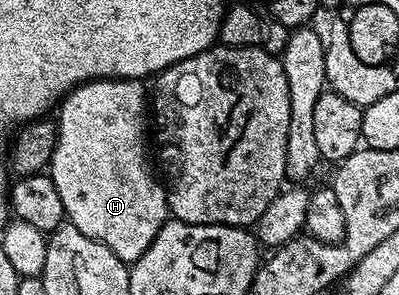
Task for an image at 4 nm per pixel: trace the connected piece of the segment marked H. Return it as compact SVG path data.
M116 79L84 83L79 88L71 90L63 98L57 109L57 114L59 113L59 134L55 137L55 150L51 153L51 170L49 170L50 179L57 187L57 195L61 195L66 220L75 225L77 231L89 235L89 239L109 247L109 251L113 251L113 255L117 255L117 259L128 263L135 262L147 250L147 244L154 239L157 231L161 231L161 227L169 219L167 190L160 182L159 185L155 182L155 177L151 174L151 165L147 162L147 145L143 142L143 132L146 129L148 132L149 129L149 97L146 92L143 94L143 85L142 80L120 81Z

